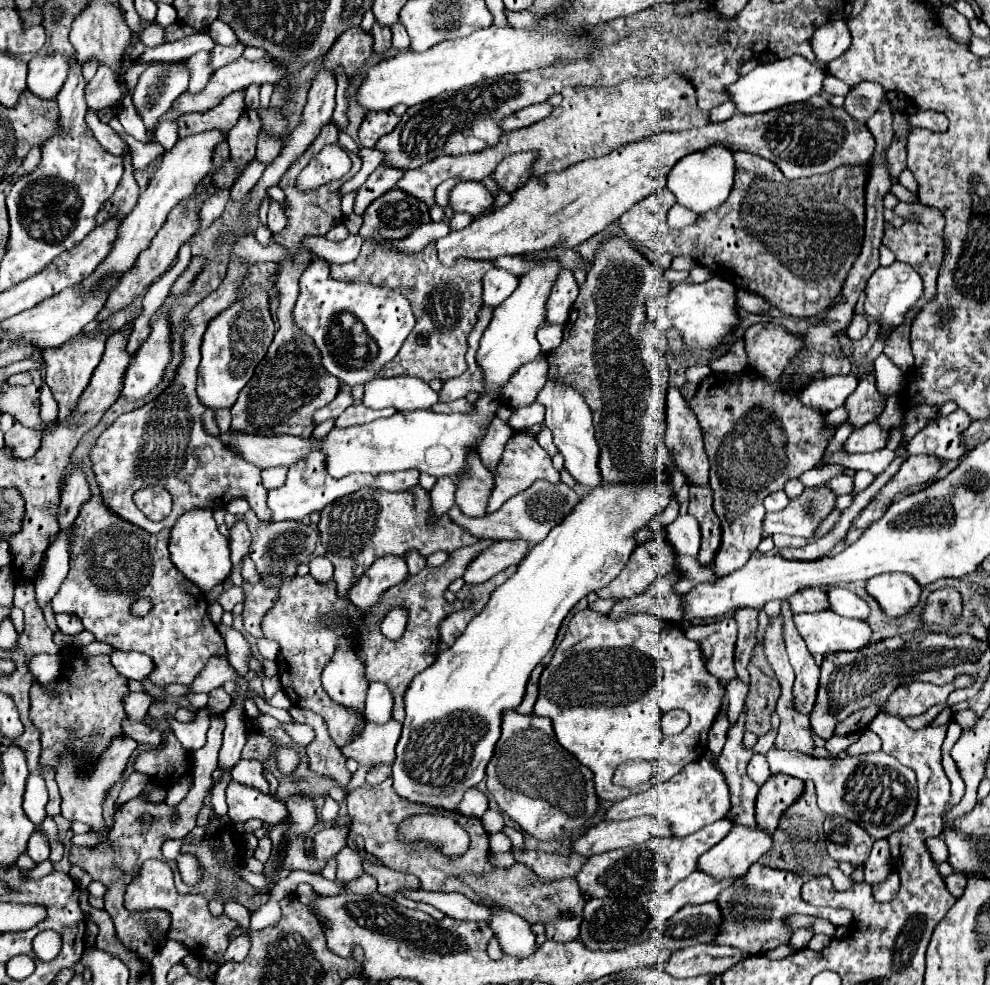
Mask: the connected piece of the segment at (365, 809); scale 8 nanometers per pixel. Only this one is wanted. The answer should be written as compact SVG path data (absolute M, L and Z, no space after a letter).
M386 778L380 784L362 784L354 788L348 794L348 814L352 816L352 826L350 830L360 834L366 842L366 852L376 856L384 866L400 872L410 872L420 878L422 890L428 892L460 892L468 896L470 900L478 904L500 904L504 908L512 908L512 912L520 914L528 922L542 922L546 926L546 936L548 940L556 942L570 942L578 938L578 926L582 922L582 908L584 900L580 896L578 884L574 878L562 878L562 880L552 880L552 882L542 882L526 864L514 864L512 868L500 870L494 868L488 862L488 834L480 822L480 818L474 816L462 816L458 812L446 812L446 816L452 816L458 820L464 830L470 834L472 842L468 852L454 859L440 856L440 852L428 850L426 846L414 846L406 848L400 844L394 836L394 828L412 814L436 814L436 808L412 804L410 800L404 800L402 796L396 796L396 790L392 786L392 778Z

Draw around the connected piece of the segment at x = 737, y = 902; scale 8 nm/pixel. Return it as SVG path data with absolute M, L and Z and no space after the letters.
M760 862L752 864L752 868L732 884L732 888L726 888L716 898L716 904L720 904L720 912L724 912L724 920L720 924L720 936L712 940L712 944L720 946L732 946L748 956L762 956L768 950L774 950L780 944L786 944L790 940L788 928L784 928L784 916L792 914L806 914L806 916L820 916L830 920L834 926L850 926L852 924L852 912L842 908L816 908L802 900L800 896L802 878L796 872L788 870L776 870L768 868Z

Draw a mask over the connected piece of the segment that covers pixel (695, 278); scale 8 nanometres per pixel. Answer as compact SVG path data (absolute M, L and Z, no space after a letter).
M697 264L690 270L689 279L694 283L702 283L708 280L711 277L711 273L708 268L704 268L704 266L700 266Z

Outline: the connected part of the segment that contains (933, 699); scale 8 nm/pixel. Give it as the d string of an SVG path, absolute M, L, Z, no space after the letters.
M956 676L956 682L950 682L946 686L912 682L912 684L902 686L890 694L884 712L900 716L900 718L918 716L918 714L926 712L930 706L942 704L950 692L954 692L958 688L968 688L968 684L970 684L970 680L960 678L960 676Z

